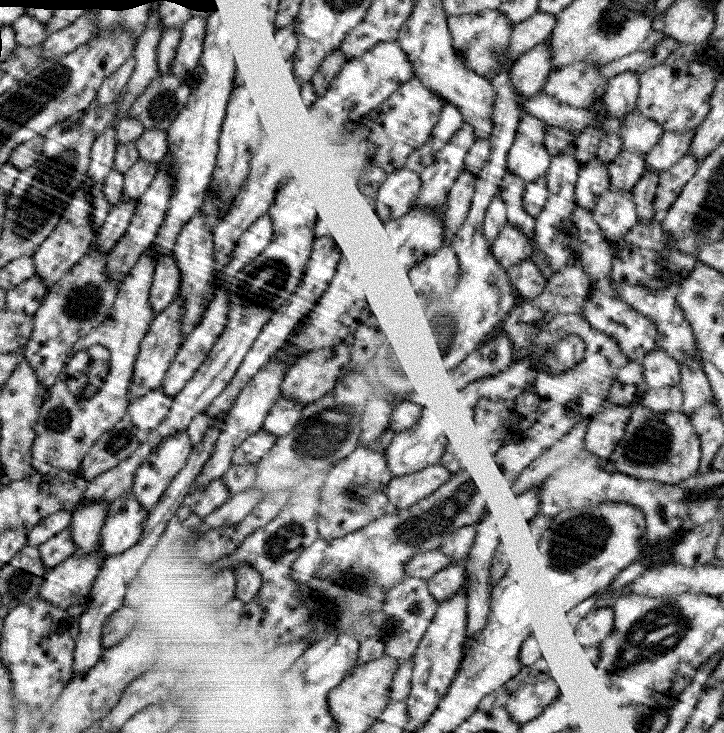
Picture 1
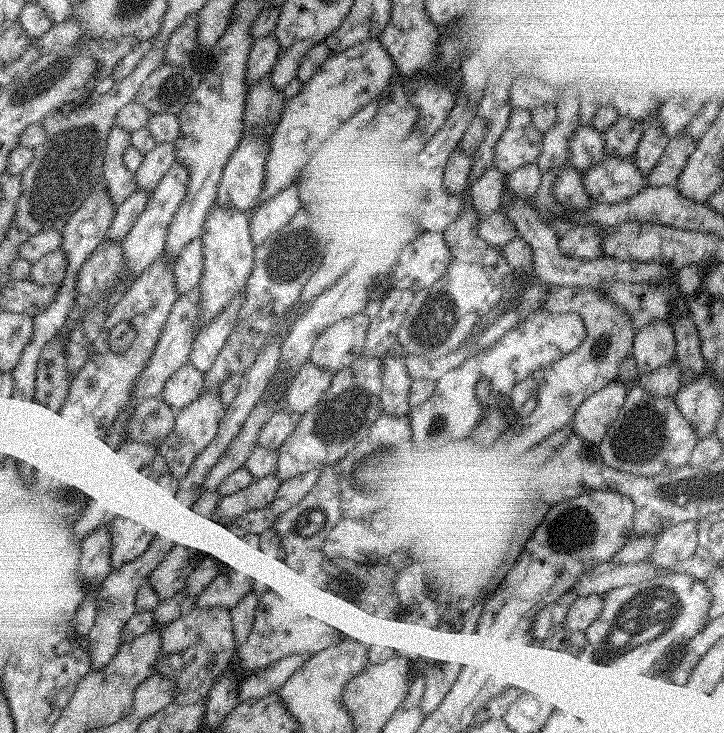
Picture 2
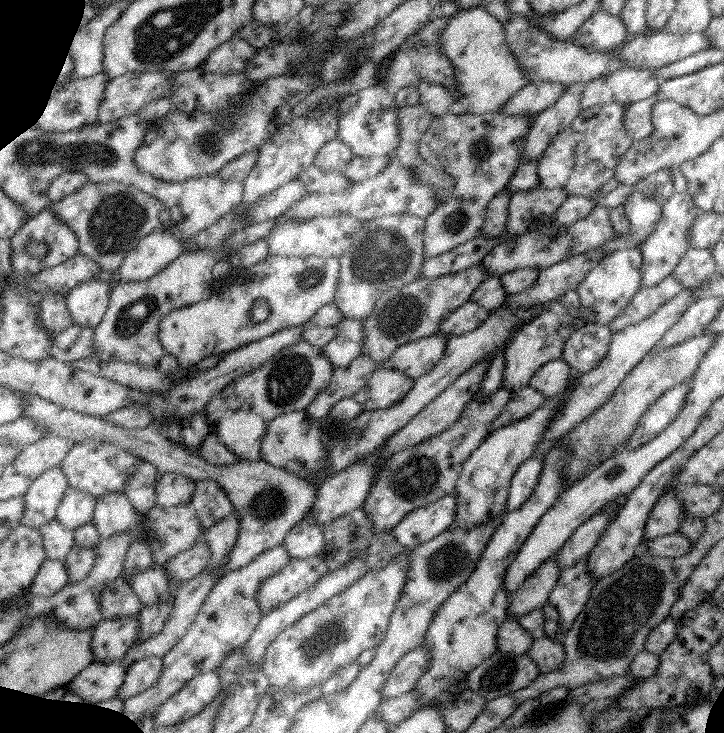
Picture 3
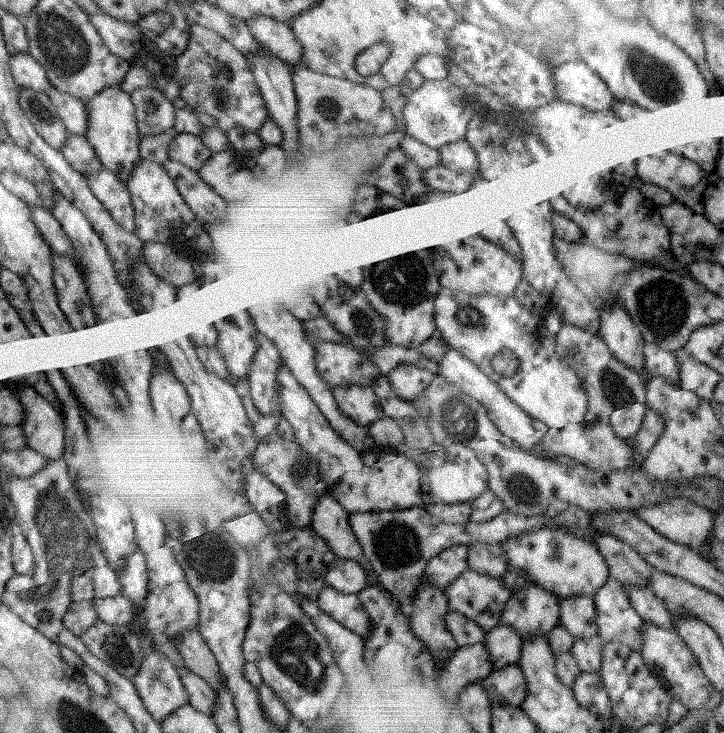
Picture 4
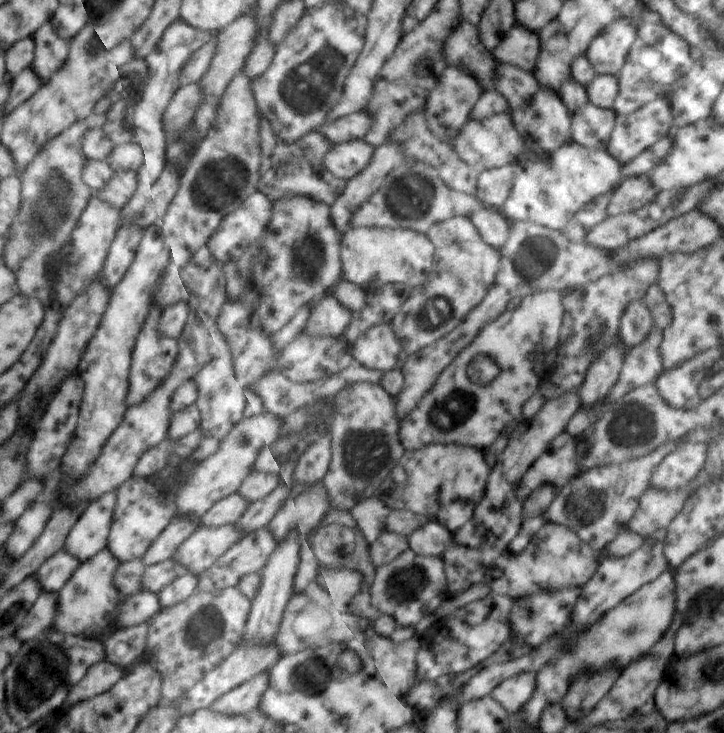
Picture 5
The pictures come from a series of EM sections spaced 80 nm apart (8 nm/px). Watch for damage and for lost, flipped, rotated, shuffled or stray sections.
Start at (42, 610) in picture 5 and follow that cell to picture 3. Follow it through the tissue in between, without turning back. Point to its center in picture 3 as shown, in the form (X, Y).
(706, 229)

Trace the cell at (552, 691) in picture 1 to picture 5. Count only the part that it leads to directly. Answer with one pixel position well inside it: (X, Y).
(515, 692)

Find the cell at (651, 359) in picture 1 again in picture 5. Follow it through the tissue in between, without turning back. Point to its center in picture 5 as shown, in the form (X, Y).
(637, 321)

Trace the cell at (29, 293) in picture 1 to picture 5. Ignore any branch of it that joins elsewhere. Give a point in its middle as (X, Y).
(13, 330)

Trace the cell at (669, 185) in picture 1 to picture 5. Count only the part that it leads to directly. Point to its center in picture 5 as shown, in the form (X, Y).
(634, 193)

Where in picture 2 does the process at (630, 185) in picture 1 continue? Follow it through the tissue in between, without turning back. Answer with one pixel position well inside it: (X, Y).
(622, 139)

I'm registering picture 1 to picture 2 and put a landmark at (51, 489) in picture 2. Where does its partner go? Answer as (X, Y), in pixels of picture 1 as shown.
(40, 476)

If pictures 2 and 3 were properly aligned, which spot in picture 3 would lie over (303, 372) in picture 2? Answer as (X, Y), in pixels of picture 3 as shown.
(428, 365)

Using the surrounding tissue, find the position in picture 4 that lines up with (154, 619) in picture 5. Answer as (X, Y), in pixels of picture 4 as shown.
(172, 103)

